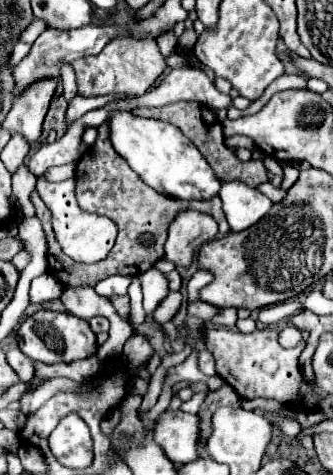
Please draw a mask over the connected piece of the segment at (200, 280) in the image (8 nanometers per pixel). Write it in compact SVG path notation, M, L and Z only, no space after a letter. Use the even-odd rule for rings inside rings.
M199 269L199 271L191 277L191 281L189 281L189 285L187 285L187 289L189 289L189 301L197 301L197 299L199 299L199 297L197 297L197 289L205 287L209 281L213 281L211 271Z

